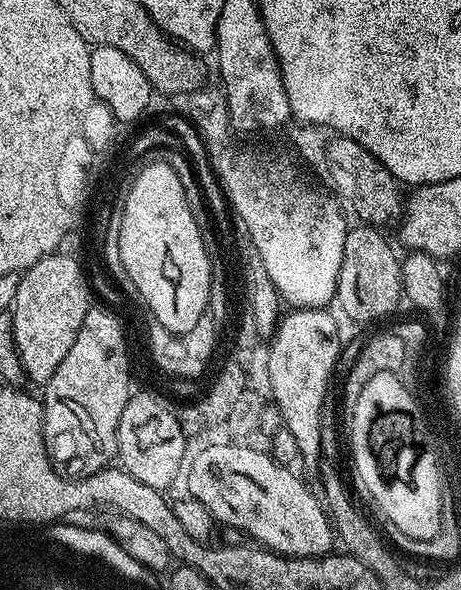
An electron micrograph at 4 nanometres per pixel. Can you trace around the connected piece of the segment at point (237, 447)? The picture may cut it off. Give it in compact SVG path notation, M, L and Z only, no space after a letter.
M241 442L214 443L206 447L194 460L189 460L184 471L189 498L198 499L200 505L209 509L211 515L222 527L234 526L249 537L255 544L276 555L285 555L296 559L312 559L319 555L331 554L336 536L330 525L330 516L319 496L310 492L310 487L285 463L278 463L273 455L265 450L257 451L254 447L242 447Z

